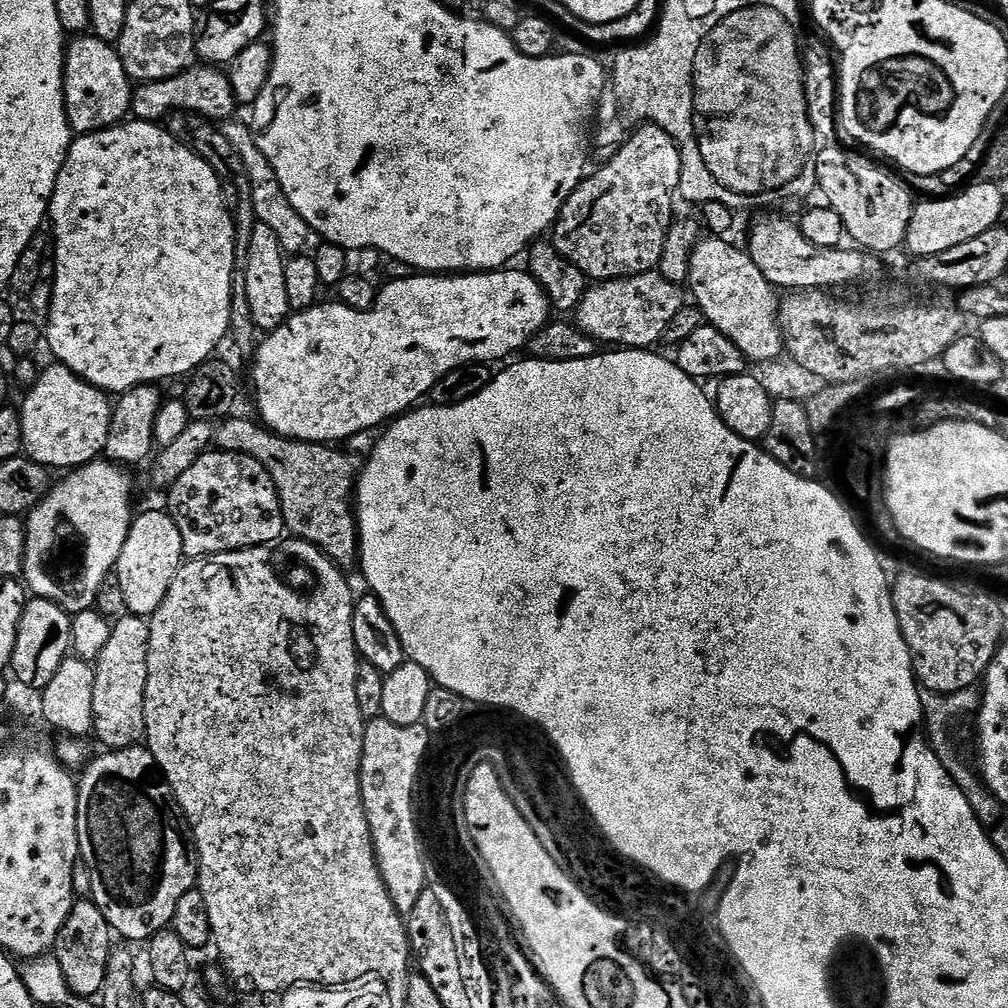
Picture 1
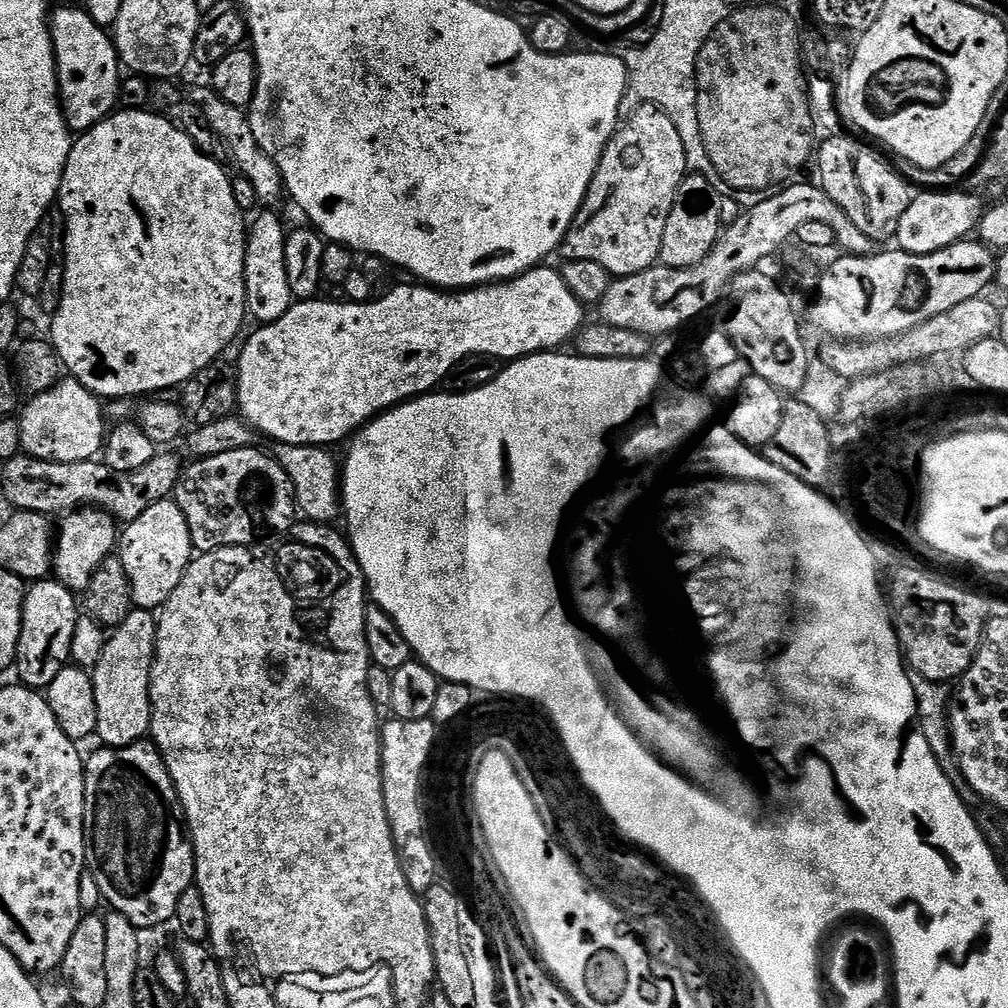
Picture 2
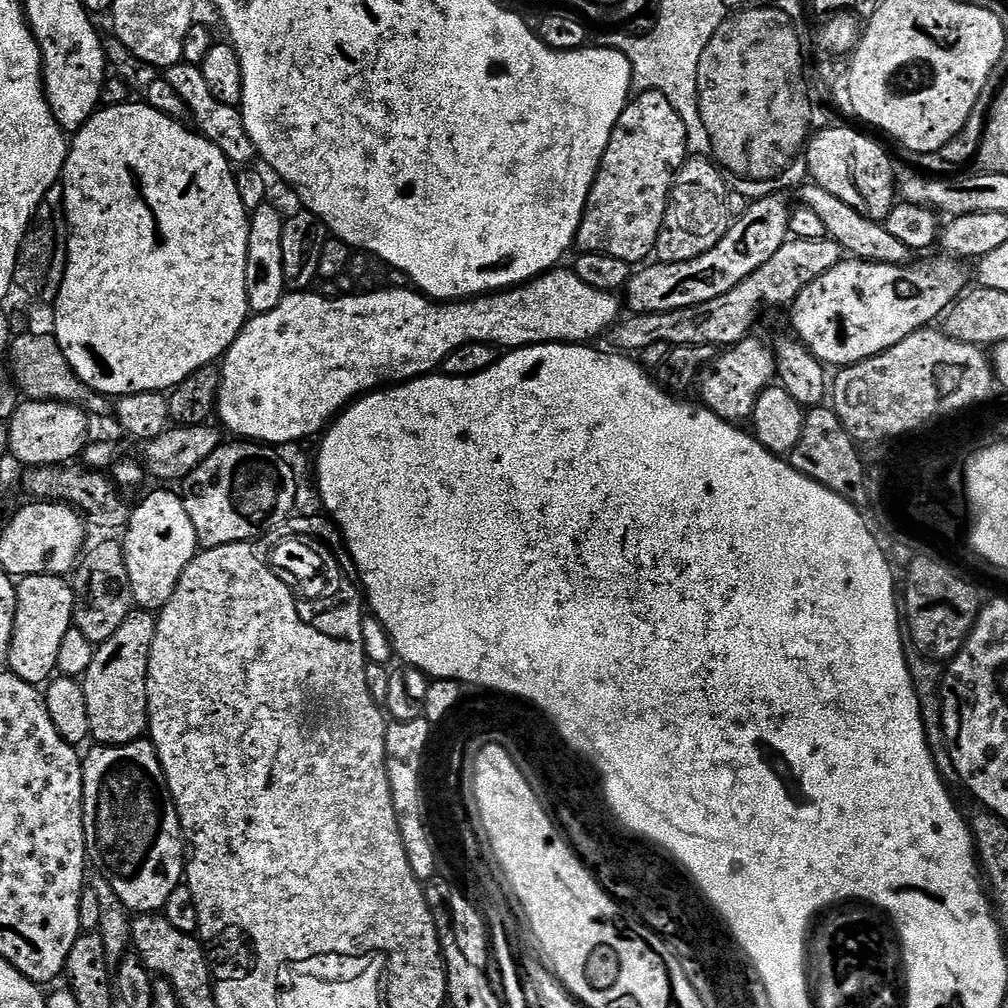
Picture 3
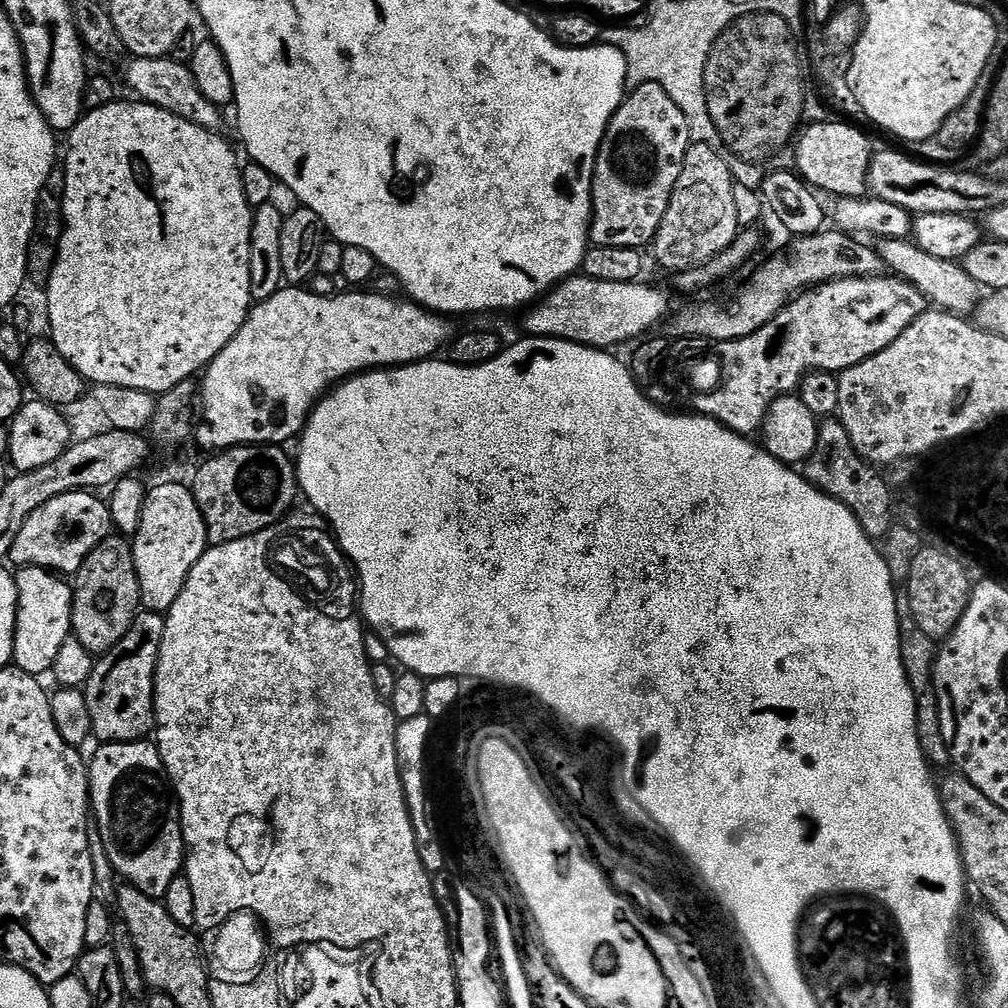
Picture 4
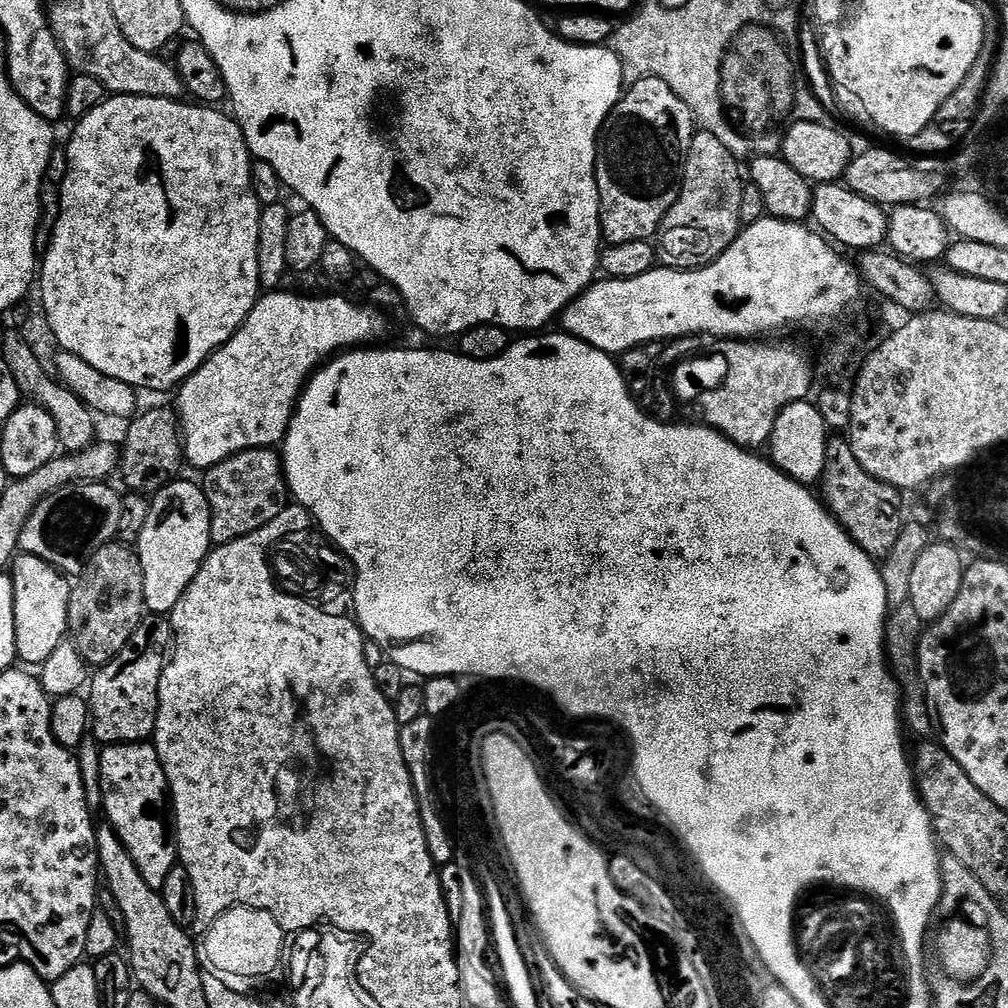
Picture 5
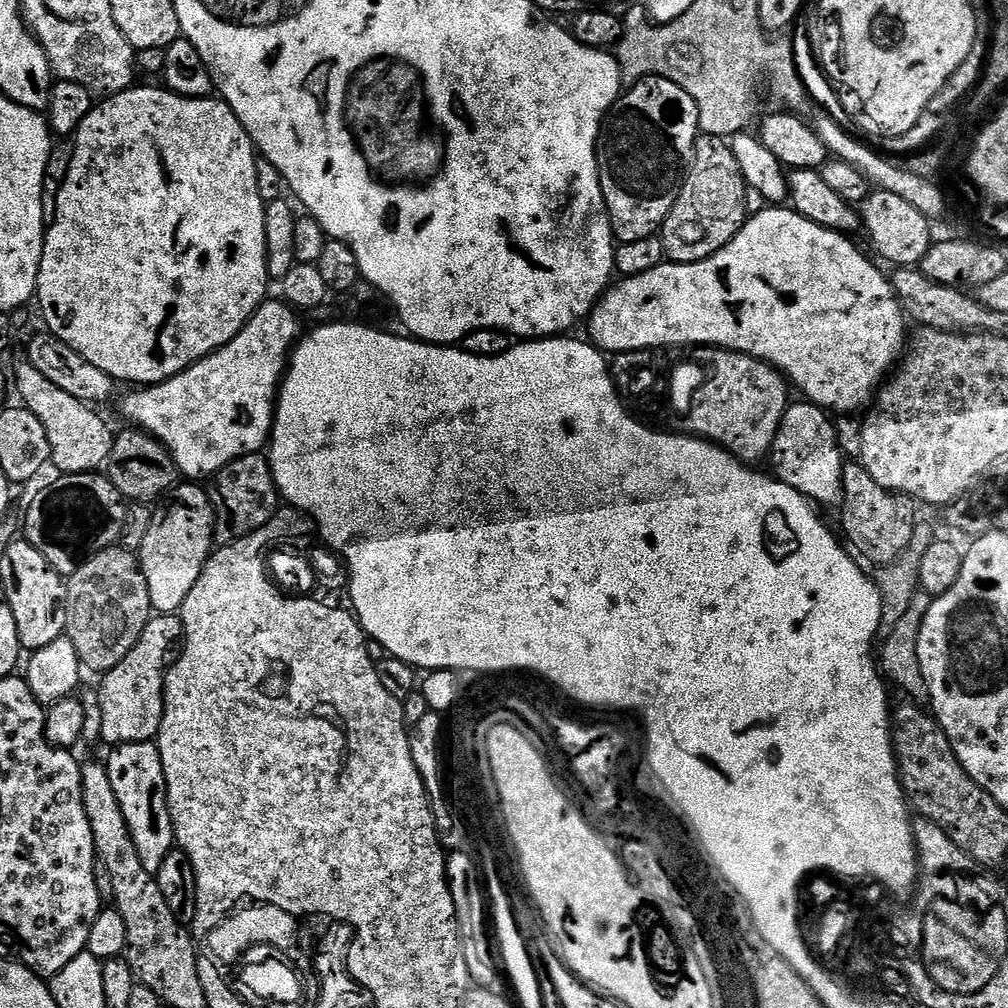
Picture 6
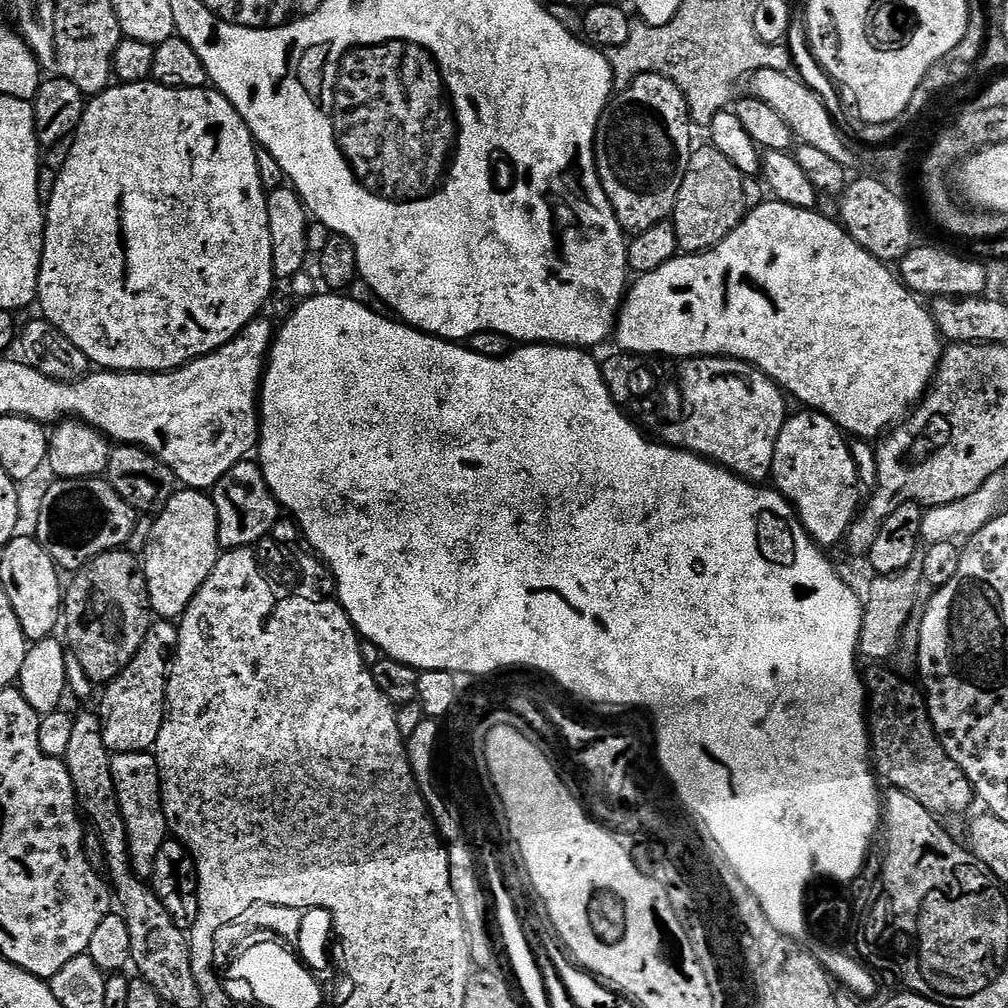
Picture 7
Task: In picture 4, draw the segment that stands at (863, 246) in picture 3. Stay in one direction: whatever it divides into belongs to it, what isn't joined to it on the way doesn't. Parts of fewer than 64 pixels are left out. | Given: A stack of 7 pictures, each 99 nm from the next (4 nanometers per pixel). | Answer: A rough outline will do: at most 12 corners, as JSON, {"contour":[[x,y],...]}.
{"contour":[[877,239],[893,277],[965,318],[982,299],[963,263],[911,239]]}

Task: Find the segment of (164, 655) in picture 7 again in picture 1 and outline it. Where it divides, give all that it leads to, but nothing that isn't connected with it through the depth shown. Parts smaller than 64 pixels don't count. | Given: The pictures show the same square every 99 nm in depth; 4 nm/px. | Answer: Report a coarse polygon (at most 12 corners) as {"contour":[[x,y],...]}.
{"contour":[[125,614],[94,662],[105,749],[145,739],[150,623]]}

